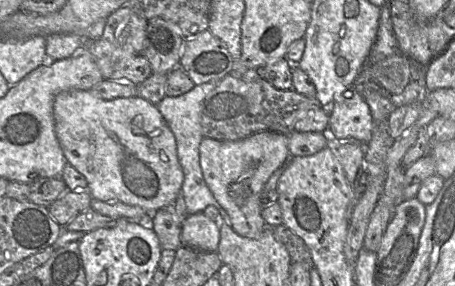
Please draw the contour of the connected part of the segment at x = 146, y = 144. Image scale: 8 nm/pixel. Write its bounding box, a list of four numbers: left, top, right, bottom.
[54,90,183,213]

